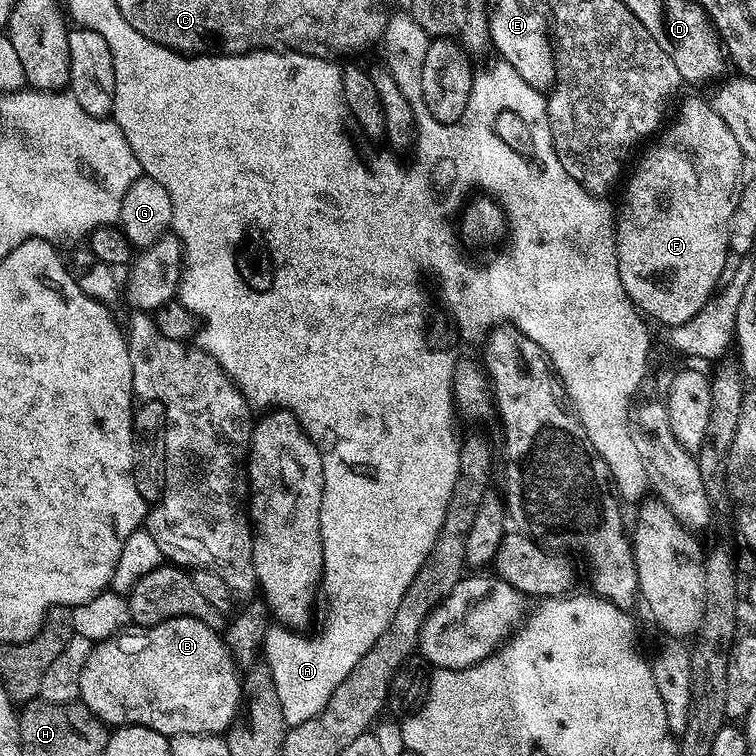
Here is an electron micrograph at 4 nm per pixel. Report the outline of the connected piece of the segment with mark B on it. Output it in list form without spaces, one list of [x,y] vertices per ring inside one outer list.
[[[175,616],[161,624],[155,624],[149,628],[137,627],[135,630],[125,630],[119,635],[114,635],[108,640],[101,640],[93,647],[90,658],[86,658],[86,666],[82,666],[82,678],[80,679],[80,700],[90,711],[95,712],[96,717],[103,720],[108,726],[123,726],[137,724],[146,726],[158,734],[166,737],[174,737],[178,734],[206,734],[215,736],[224,734],[232,725],[232,721],[242,708],[242,676],[236,667],[236,661],[232,659],[232,650],[224,644],[224,637],[217,629],[206,626],[206,622],[198,622],[198,618],[189,616]]]

